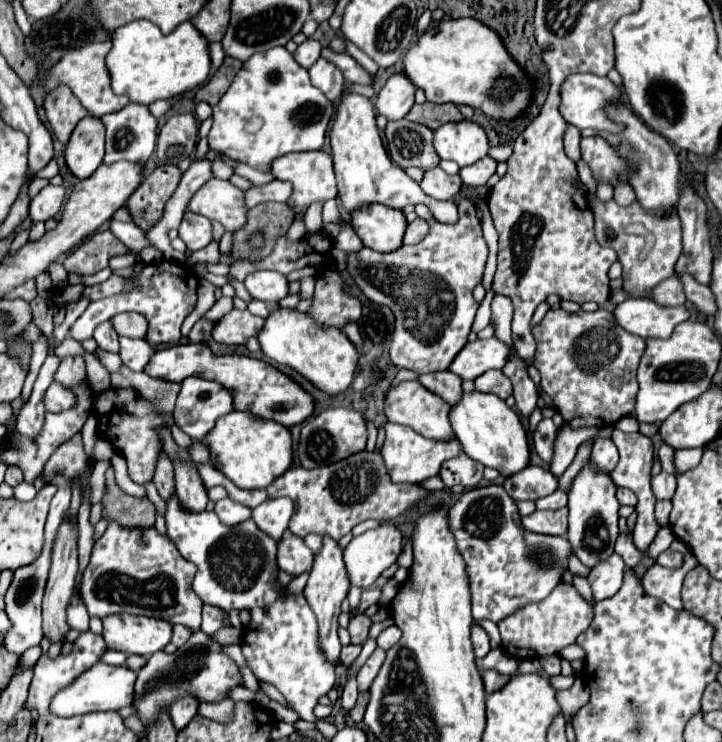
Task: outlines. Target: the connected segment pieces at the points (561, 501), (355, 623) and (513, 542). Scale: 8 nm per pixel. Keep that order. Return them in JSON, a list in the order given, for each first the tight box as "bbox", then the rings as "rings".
[{"bbox":[537,489,567,509],"rings":[[[561,489],[547,495],[547,497],[541,497],[537,501],[537,509],[561,509],[565,505],[567,505],[567,493],[561,491]]]},{"bbox":[349,613,373,645],"rings":[[[359,613],[357,617],[353,617],[351,623],[349,623],[351,641],[357,643],[357,645],[361,645],[361,643],[367,639],[367,635],[369,635],[369,627],[371,627],[371,623],[373,623],[373,621],[371,621],[365,613]]]},{"bbox":[449,485,573,623],"rings":[[[501,485],[465,491],[449,509],[449,527],[457,551],[465,561],[473,607],[471,615],[477,623],[483,619],[499,623],[519,611],[519,607],[545,599],[569,569],[569,555],[573,551],[567,539],[525,531],[515,501]]]}]

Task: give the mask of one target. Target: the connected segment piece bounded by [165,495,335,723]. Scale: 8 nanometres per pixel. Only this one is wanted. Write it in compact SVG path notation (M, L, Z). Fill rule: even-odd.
M173 495L167 501L167 535L175 543L177 551L197 565L197 573L193 579L193 591L201 597L203 603L220 607L224 611L234 609L247 609L251 619L249 625L243 629L241 649L243 657L257 677L257 681L271 683L275 689L279 689L285 699L291 703L291 709L295 709L303 721L315 723L317 717L313 715L313 707L317 705L317 699L321 695L327 695L327 691L335 683L335 669L331 663L327 663L325 655L321 651L309 651L309 639L317 639L317 619L307 605L305 597L287 593L279 581L277 581L277 543L263 533L253 519L247 519L245 523L239 523L237 527L227 527L219 521L219 517L213 511L201 511L201 513L189 513L181 509L177 495Z

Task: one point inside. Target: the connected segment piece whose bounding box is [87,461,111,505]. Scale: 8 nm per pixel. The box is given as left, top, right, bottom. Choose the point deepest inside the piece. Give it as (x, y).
(97, 480)

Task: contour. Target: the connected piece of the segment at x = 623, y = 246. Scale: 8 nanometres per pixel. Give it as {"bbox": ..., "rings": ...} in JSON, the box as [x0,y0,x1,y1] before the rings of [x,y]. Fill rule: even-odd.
{"bbox":[589,193,681,297],"rings":[[[597,193],[589,195],[589,205],[595,217],[595,239],[603,247],[613,247],[617,261],[623,265],[623,287],[631,297],[647,297],[657,283],[675,273],[675,263],[681,255],[681,223],[677,211],[667,215],[647,215],[639,201],[621,207],[615,199],[601,201]]]}

